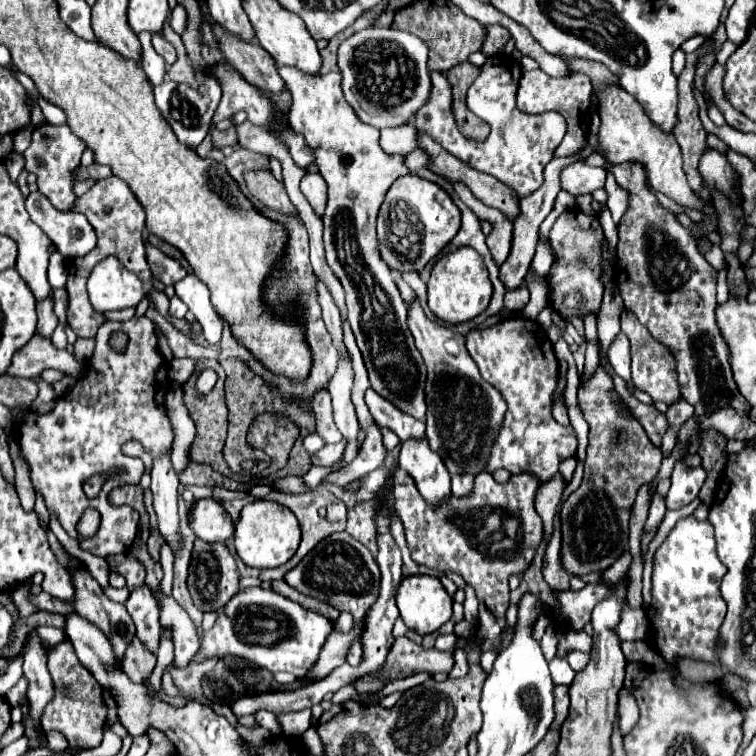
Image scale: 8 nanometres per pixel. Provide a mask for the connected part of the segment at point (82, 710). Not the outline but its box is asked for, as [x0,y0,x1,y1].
[40,640,108,748]

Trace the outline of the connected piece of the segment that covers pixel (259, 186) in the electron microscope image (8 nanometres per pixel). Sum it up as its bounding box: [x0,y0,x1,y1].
[244,172,298,216]

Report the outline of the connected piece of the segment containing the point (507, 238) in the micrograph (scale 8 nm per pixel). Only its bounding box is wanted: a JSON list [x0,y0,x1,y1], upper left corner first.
[452,182,512,266]

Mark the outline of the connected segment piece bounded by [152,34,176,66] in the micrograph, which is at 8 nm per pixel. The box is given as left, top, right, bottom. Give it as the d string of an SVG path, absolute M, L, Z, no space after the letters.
M154 34L154 36L152 36L152 46L154 46L154 50L166 60L168 66L172 66L172 64L176 62L176 50L174 50L174 46L172 46L168 40L164 40L162 36Z

